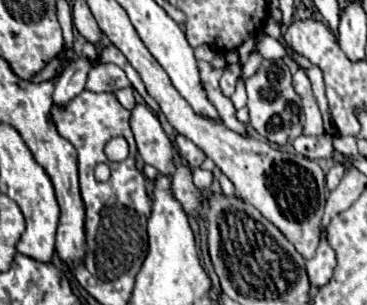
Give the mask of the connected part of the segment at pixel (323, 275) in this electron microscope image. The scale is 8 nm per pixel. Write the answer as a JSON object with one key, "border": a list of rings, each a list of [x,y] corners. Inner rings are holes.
{"border":[[[322,232],[320,246],[318,246],[314,258],[306,260],[306,272],[310,278],[310,286],[322,288],[324,284],[328,284],[328,280],[332,278],[334,266],[336,266],[336,256],[334,256],[330,244],[326,242],[326,232]]]}

